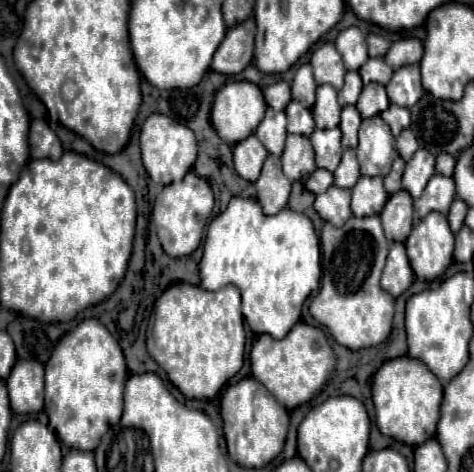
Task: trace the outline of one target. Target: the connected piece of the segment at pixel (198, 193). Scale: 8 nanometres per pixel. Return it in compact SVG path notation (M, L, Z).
M194 171L186 173L186 177L182 181L166 185L162 189L162 193L158 195L154 211L152 211L152 219L158 229L158 239L164 247L164 251L170 257L192 255L202 241L202 231L208 223L212 209L214 209L214 193L210 189L208 181L198 177Z

